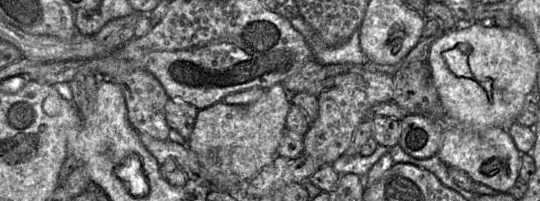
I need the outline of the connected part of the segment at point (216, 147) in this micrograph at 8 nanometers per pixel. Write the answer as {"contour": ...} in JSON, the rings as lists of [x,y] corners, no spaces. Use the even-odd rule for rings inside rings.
{"contour":[[[275,84],[252,104],[229,105],[220,101],[199,110],[186,145],[196,154],[205,179],[223,174],[249,181],[269,165],[277,156],[290,105],[289,93],[282,84]]]}

